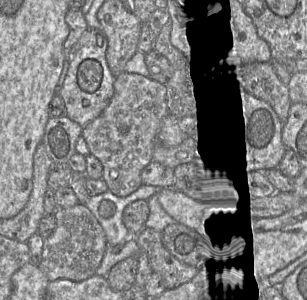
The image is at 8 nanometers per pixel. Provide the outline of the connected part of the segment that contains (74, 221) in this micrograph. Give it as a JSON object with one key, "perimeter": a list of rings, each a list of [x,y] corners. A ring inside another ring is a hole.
{"perimeter":[[[81,203],[73,207],[60,207],[54,214],[56,228],[44,239],[43,251],[38,266],[49,281],[69,279],[83,281],[96,275],[104,257],[106,234],[92,212]]]}

